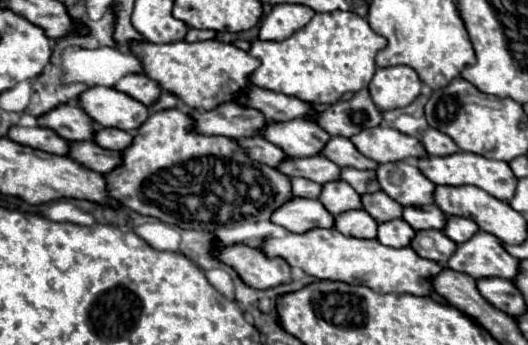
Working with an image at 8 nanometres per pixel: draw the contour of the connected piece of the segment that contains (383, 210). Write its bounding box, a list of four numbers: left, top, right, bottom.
[362,190,404,222]

